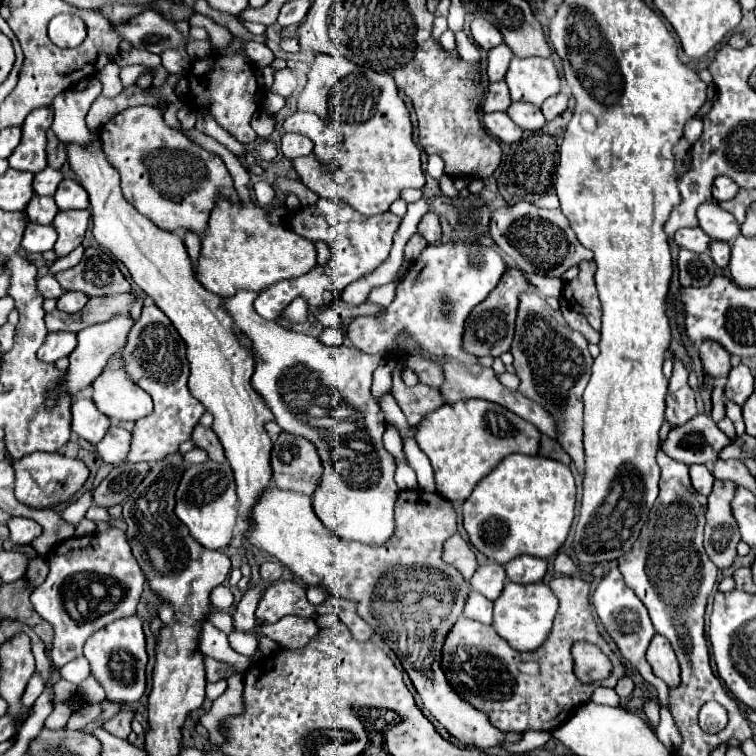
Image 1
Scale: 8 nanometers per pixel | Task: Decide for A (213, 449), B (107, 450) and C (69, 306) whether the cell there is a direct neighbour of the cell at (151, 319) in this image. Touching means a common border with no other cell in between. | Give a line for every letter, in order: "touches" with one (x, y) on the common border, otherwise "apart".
A: touches (193, 430)
B: touches (130, 447)
C: apart

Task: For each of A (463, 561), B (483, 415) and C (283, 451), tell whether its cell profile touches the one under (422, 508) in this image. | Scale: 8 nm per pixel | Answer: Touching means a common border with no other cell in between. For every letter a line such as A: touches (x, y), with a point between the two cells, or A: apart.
A: touches (449, 562)
B: touches (442, 497)
C: touches (293, 490)

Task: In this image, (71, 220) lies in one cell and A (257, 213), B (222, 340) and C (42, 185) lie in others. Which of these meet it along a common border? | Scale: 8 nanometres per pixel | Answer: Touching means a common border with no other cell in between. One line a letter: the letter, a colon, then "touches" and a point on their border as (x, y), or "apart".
A: apart
B: touches (91, 214)
C: apart

